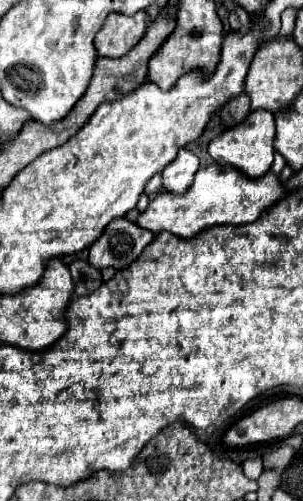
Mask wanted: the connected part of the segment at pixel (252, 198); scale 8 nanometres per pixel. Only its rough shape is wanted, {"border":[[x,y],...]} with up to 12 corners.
{"border":[[199,168],[185,194],[161,190],[135,222],[191,238],[259,218],[283,196],[273,172]]}

